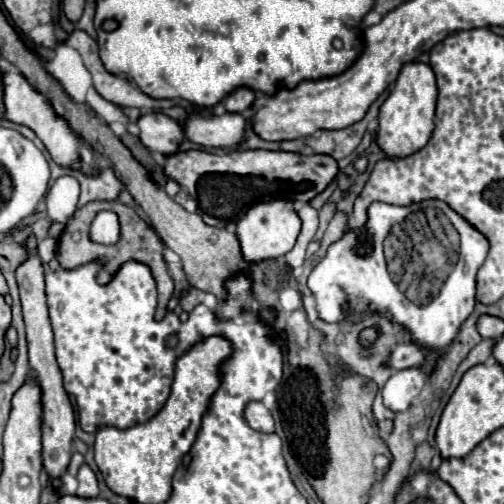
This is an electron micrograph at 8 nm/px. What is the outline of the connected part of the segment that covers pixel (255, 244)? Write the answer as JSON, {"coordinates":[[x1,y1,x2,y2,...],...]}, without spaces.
{"coordinates":[[272,200,256,204,238,222,238,240,242,246,242,254,248,262,260,262,266,258,284,256,296,244,298,232,300,232,300,218,292,210,292,204,288,200]]}

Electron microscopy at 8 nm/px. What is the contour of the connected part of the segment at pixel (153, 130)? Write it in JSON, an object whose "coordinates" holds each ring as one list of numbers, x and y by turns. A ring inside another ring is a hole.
{"coordinates":[[144,114,140,116,138,126,142,144,152,152,170,156,176,154,178,146,184,142,184,128,164,114]]}

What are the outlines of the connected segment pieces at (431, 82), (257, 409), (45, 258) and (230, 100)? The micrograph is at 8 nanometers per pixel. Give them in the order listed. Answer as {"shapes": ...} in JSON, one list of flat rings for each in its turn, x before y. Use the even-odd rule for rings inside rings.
{"shapes":[[[422,62,404,64,390,96,380,106,380,116,378,116,380,126,376,134,376,144,386,152,386,156,406,158,426,146,434,130,436,96,438,90,436,90,436,78,432,68]],[[250,402,246,406,244,418,250,424,250,428,254,428,258,432,274,432,274,418,262,402]],[[44,238,40,244,38,244,38,256,40,256,40,260,44,262,44,264,48,264,52,258,54,258,54,254,56,254,56,240,52,240,52,238]],[[238,88,234,90,226,100,224,100,224,108,226,112,244,112,246,108,250,108,256,100,256,94,250,88]]]}

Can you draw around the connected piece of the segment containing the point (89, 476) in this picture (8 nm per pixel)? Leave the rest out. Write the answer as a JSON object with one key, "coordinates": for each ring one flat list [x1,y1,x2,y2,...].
{"coordinates":[[84,464,78,472,76,496,80,496,80,498,96,498,98,496,98,480,88,464]]}

